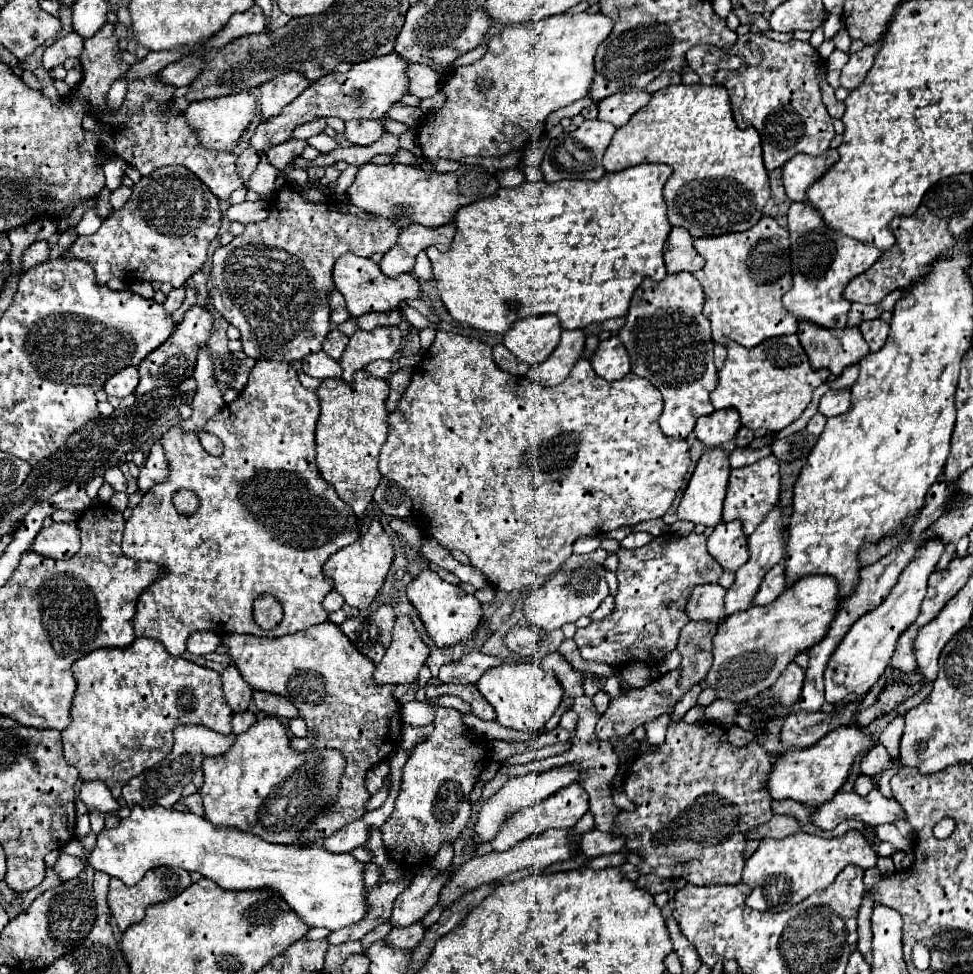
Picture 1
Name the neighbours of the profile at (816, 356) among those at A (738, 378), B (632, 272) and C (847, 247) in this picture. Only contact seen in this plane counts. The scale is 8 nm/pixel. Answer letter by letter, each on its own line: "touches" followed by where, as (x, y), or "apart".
A: touches (809, 358)
B: apart
C: touches (821, 325)

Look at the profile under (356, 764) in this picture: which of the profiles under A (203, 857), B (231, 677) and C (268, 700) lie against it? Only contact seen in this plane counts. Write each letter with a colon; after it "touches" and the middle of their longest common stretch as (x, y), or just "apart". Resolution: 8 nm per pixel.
A: touches (308, 846)
B: touches (243, 677)
C: touches (282, 696)

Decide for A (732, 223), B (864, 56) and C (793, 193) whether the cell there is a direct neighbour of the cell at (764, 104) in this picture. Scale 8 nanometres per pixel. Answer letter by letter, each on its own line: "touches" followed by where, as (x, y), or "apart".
A: touches (737, 124)
B: apart
C: touches (806, 154)

